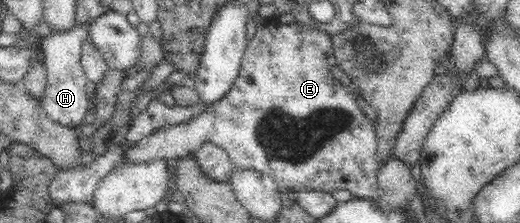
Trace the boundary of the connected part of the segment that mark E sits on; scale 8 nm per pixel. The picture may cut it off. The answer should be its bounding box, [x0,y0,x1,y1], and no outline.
[122,21,378,200]

